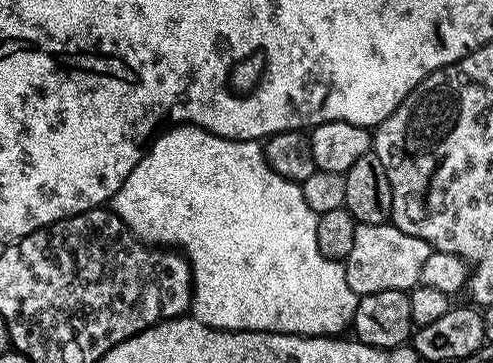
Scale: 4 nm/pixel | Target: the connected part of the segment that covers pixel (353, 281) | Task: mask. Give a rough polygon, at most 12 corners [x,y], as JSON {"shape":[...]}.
{"shape":[[390,221],[360,223],[345,260],[358,296],[408,292],[433,248]]}

